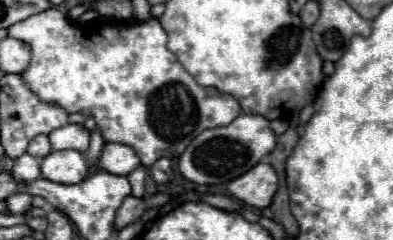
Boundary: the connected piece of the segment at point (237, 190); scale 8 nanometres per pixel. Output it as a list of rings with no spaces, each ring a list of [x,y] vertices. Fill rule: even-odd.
[[[258,163],[250,173],[230,181],[228,191],[244,205],[266,209],[278,191],[278,175],[270,163]]]

